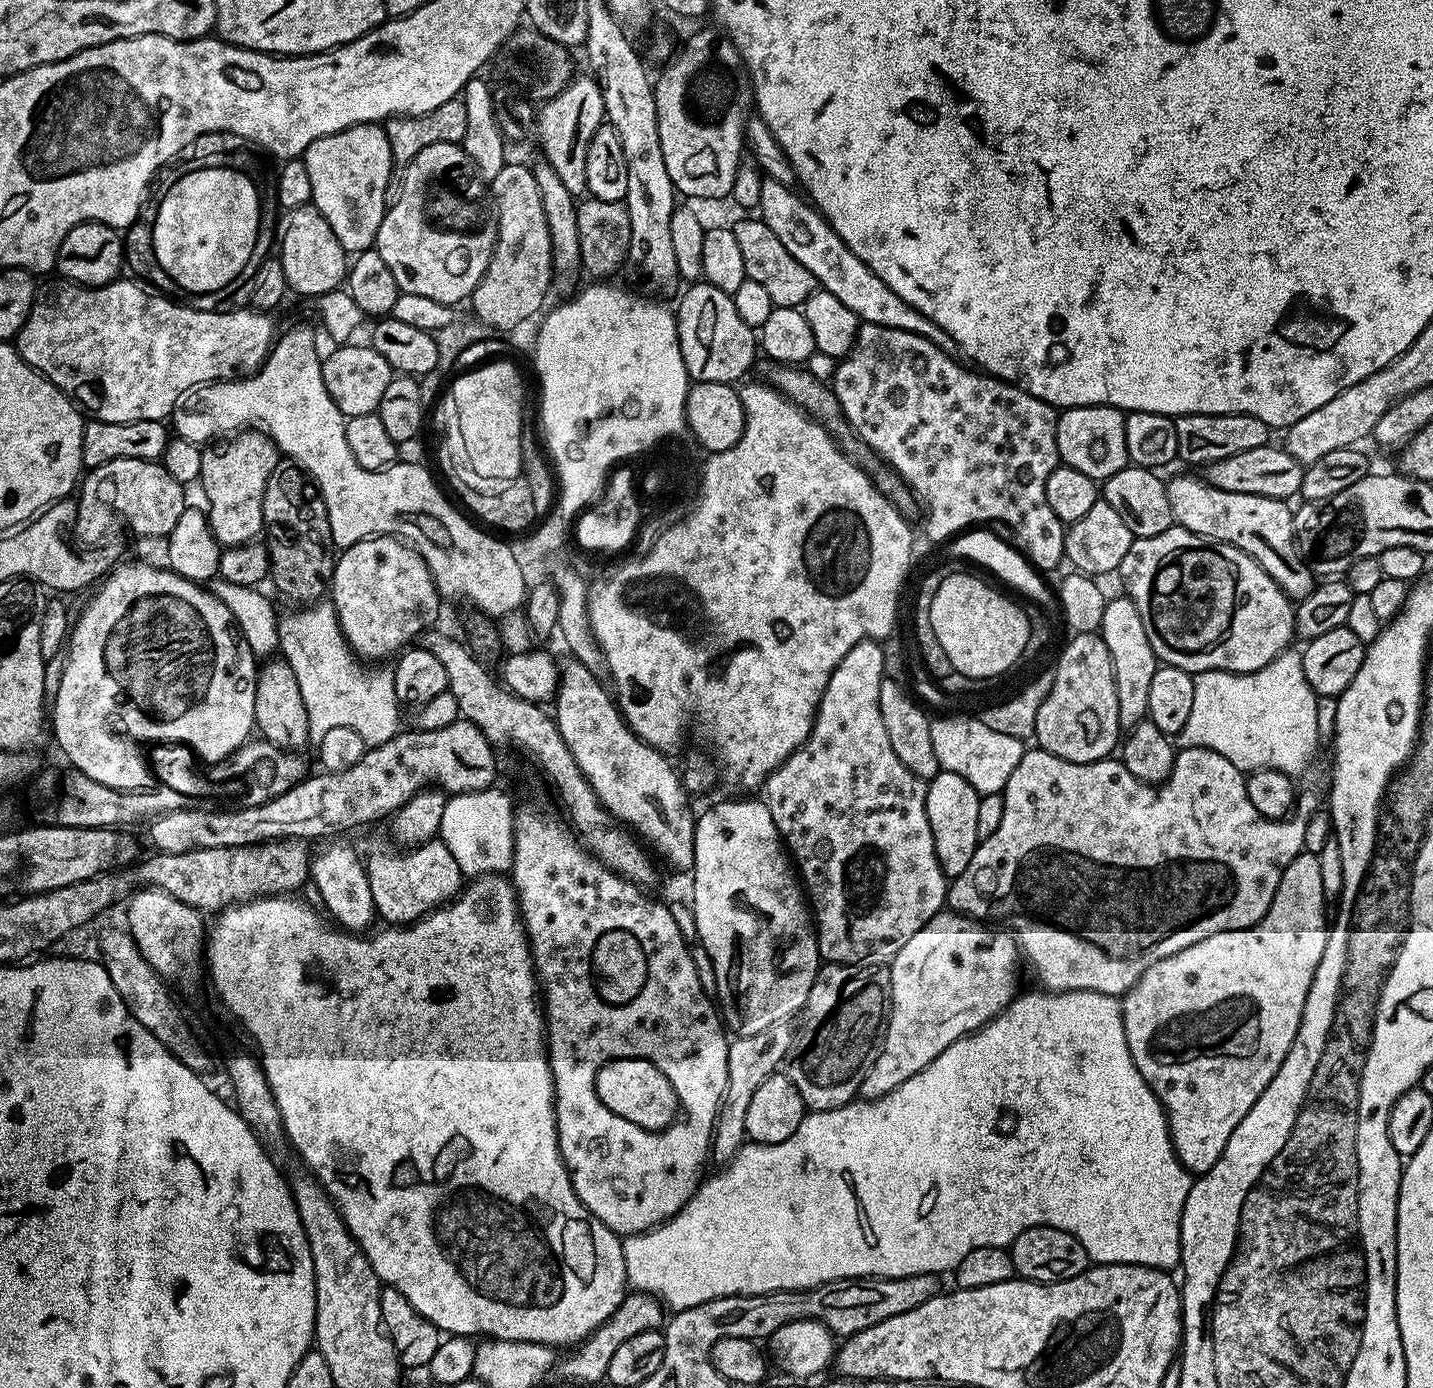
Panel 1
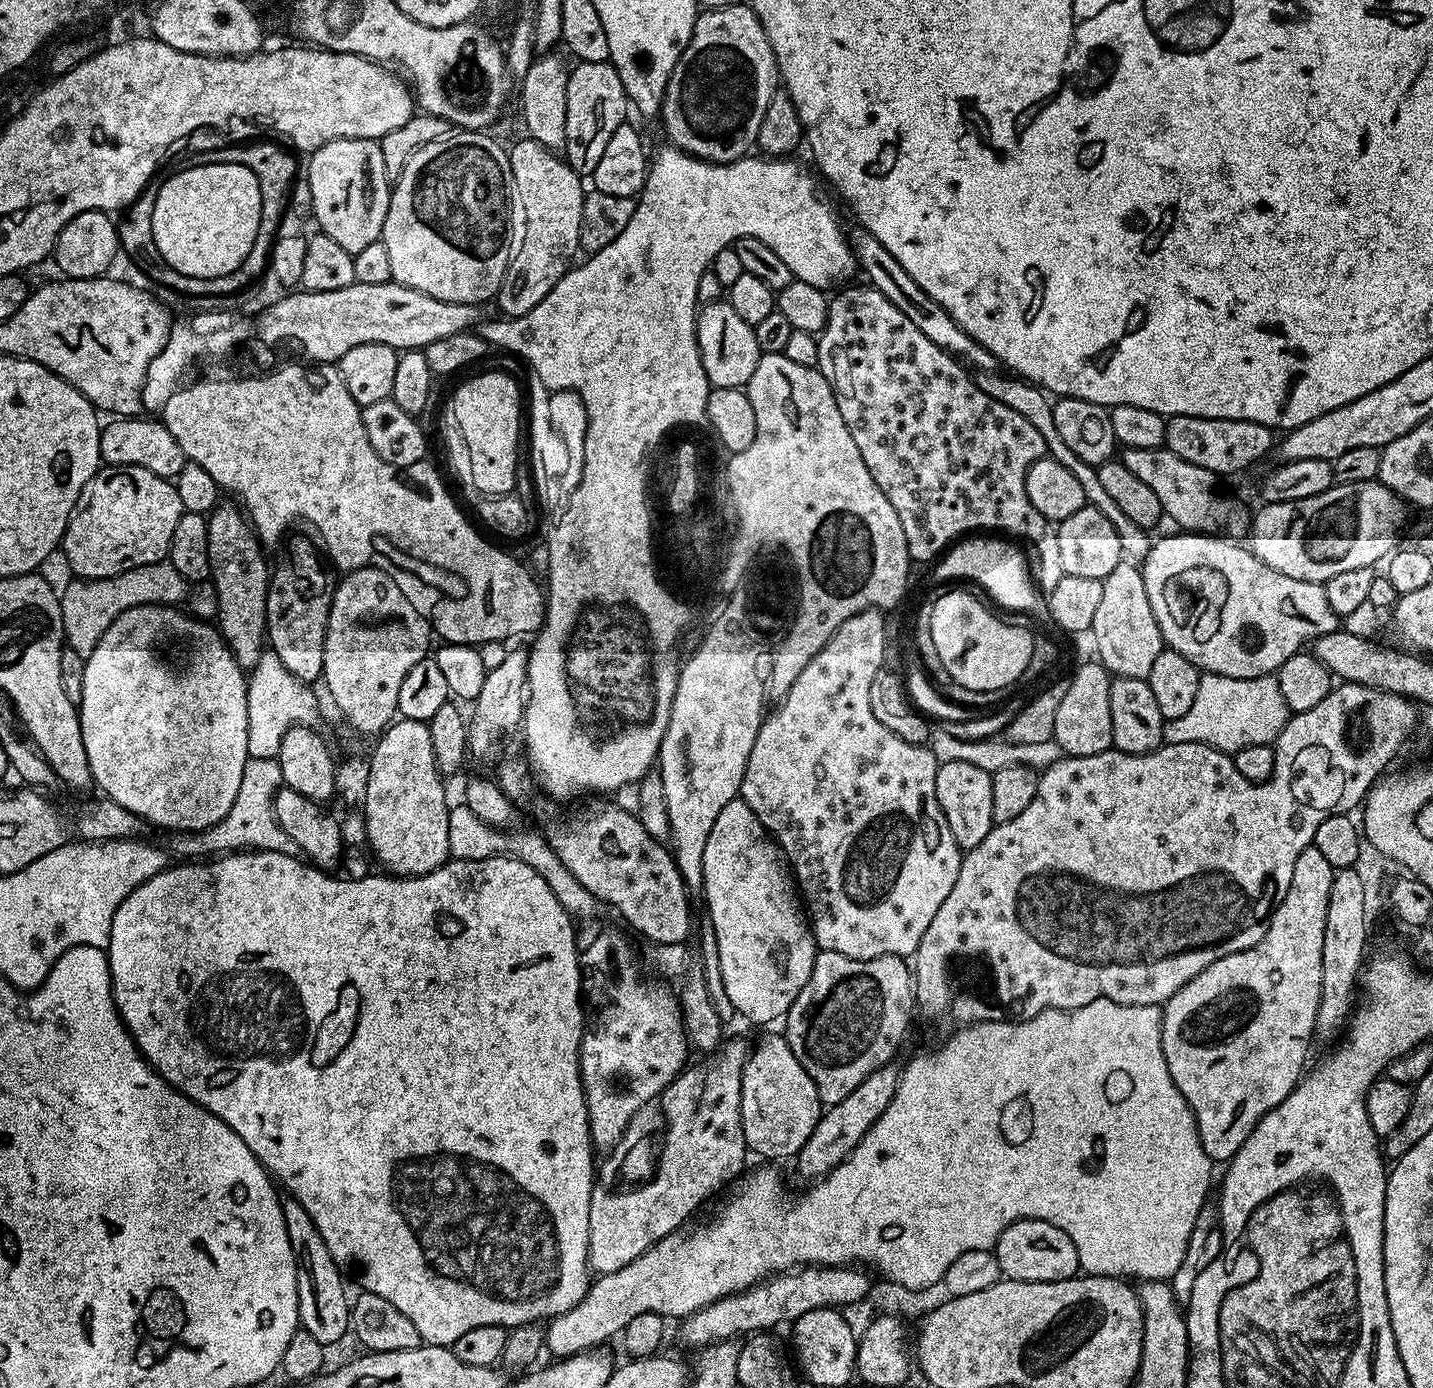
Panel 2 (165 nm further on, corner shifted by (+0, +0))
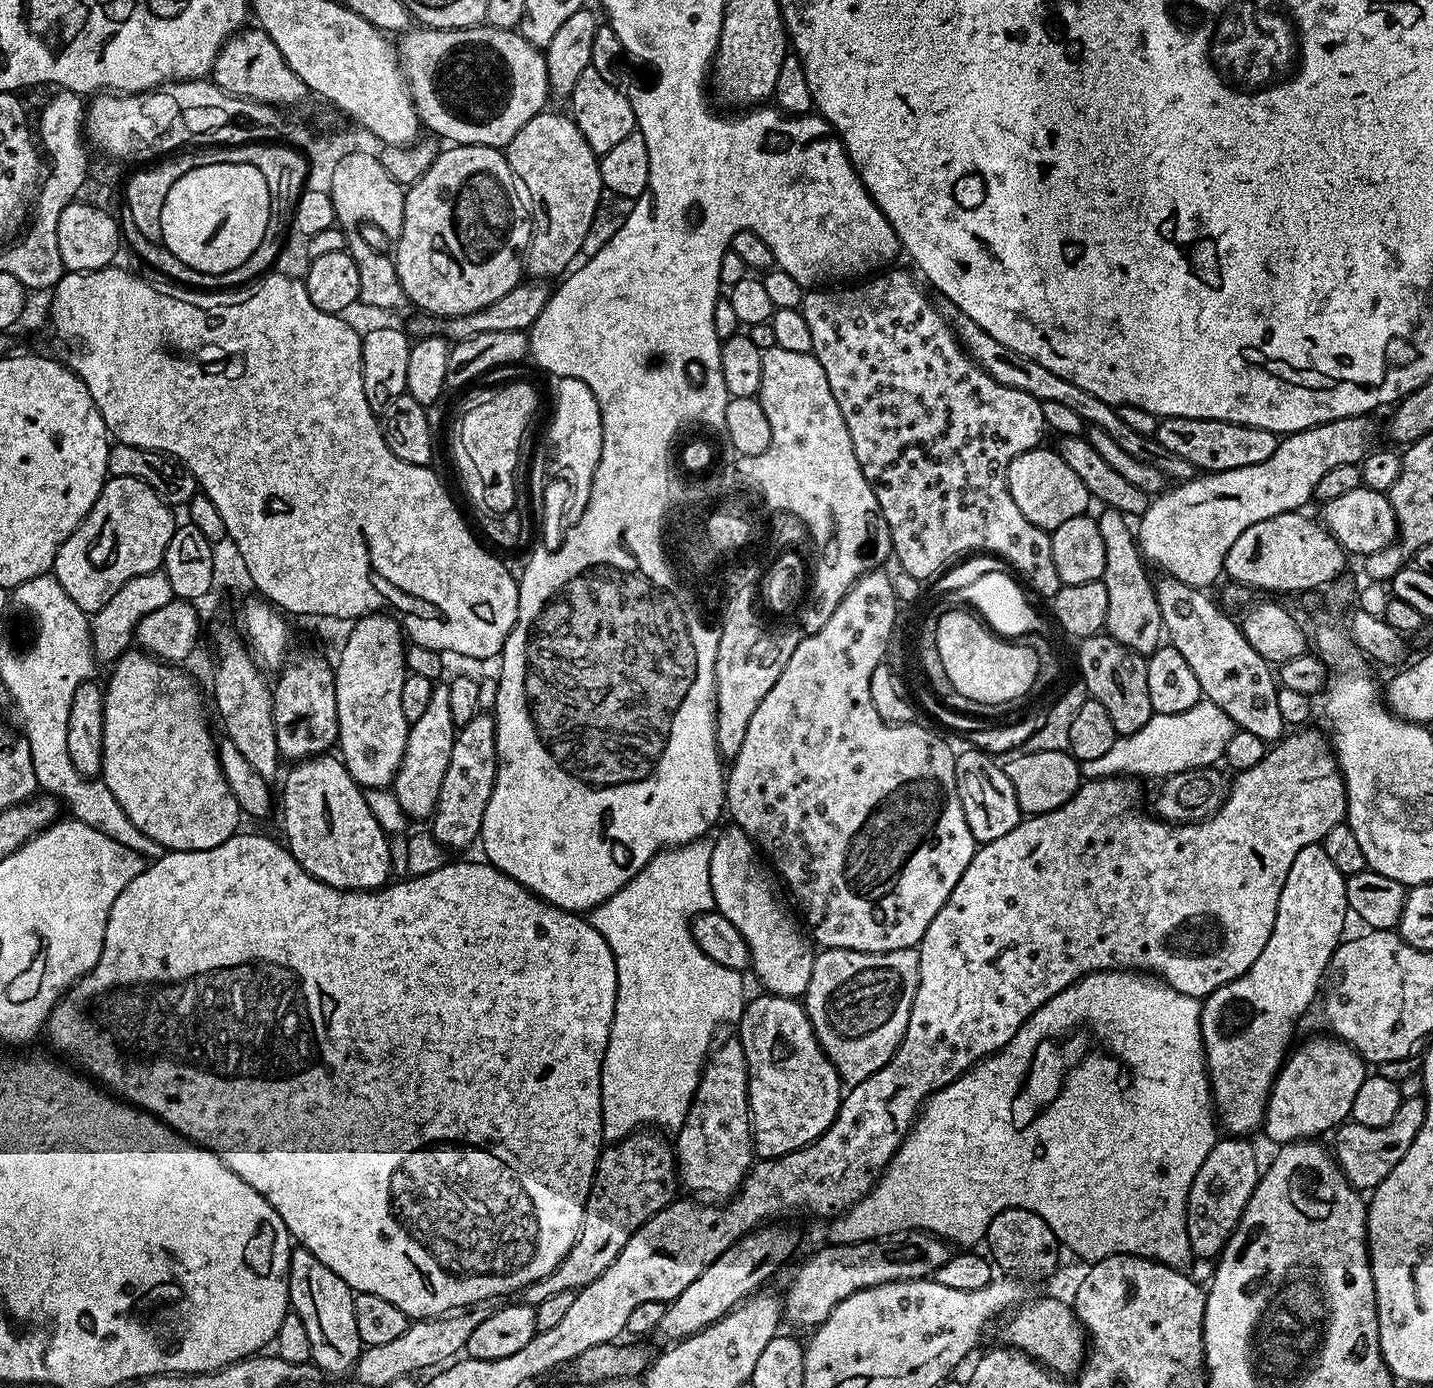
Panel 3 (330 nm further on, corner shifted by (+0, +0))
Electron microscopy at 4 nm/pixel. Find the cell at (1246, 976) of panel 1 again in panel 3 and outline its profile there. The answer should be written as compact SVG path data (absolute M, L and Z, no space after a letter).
M1320 844L1298 850L1278 898L1274 930L1262 946L1262 954L1254 958L1254 966L1246 974L1203 997L1200 1033L1208 1082L1219 1127L1225 1128L1229 1137L1247 1137L1264 1123L1272 1083L1293 1047L1296 1023L1311 1006L1316 991L1317 996L1321 991L1332 955L1345 935L1344 923L1350 919L1345 881Z

